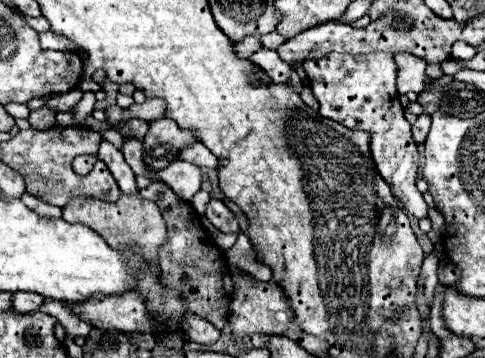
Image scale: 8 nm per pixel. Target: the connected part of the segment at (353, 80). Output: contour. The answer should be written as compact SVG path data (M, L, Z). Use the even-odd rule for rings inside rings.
M391 52L373 54L327 54L323 58L311 58L303 62L309 76L311 90L319 102L319 114L331 118L347 128L371 132L371 154L379 174L391 186L393 196L415 218L427 218L429 206L415 188L415 176L419 166L419 152L411 138L411 124L403 116L403 106L395 88L397 64Z

